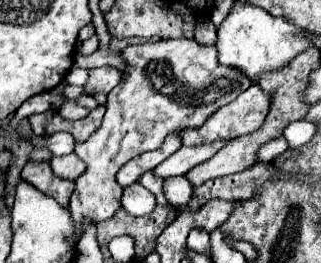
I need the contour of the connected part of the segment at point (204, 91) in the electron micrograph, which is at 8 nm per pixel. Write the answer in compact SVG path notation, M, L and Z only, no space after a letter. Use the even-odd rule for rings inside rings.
M162 39L156 43L130 45L122 51L122 57L128 69L120 85L107 96L100 129L84 143L76 143L74 149L86 163L86 173L76 179L76 189L68 207L78 237L86 221L100 223L118 211L122 187L116 183L116 173L124 163L146 151L158 149L164 137L176 129L202 127L208 117L252 85L242 71L218 63L216 45L200 45L196 39ZM192 59L194 77L190 75Z

